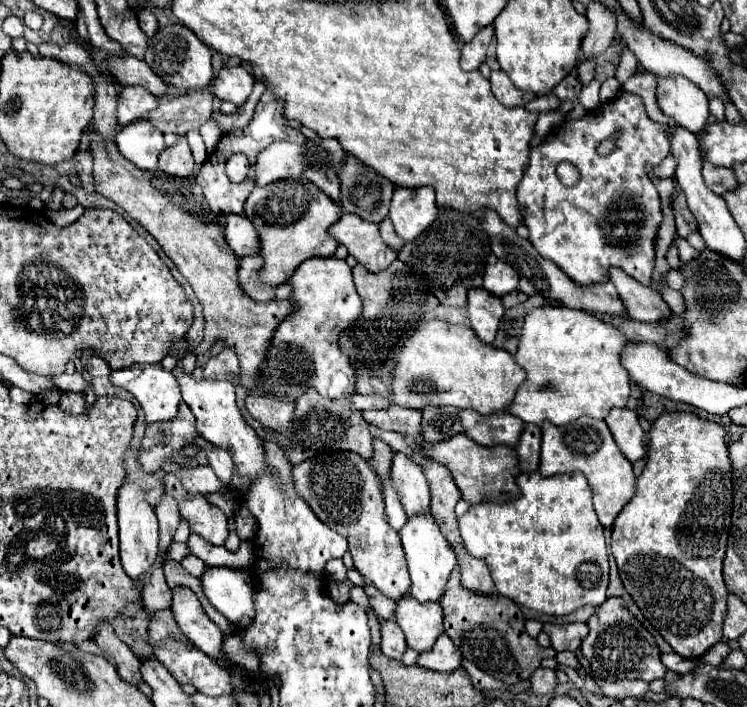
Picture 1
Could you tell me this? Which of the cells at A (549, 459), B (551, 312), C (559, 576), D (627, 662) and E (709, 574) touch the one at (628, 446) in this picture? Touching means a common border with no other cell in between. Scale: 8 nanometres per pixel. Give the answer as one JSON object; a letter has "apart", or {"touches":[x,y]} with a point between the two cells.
{"A":{"touches":[616,443]},"B":{"touches":[613,408]},"C":"apart","D":"apart","E":{"touches":[647,444]}}

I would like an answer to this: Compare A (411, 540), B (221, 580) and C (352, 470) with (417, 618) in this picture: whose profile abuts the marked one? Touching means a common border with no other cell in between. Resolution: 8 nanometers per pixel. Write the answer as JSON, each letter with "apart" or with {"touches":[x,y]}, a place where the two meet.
{"A":{"touches":[422,602]},"B":"apart","C":{"touches":[402,597]}}

